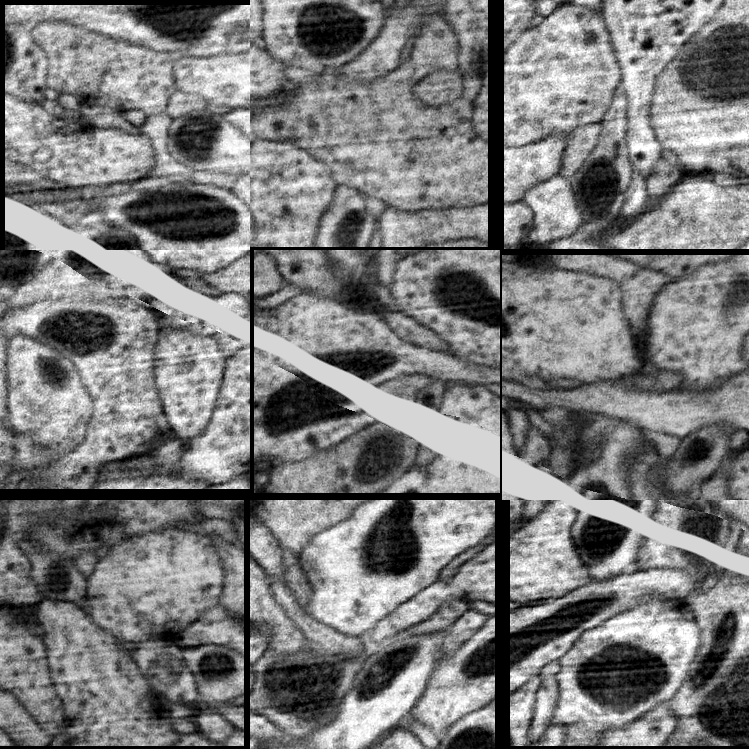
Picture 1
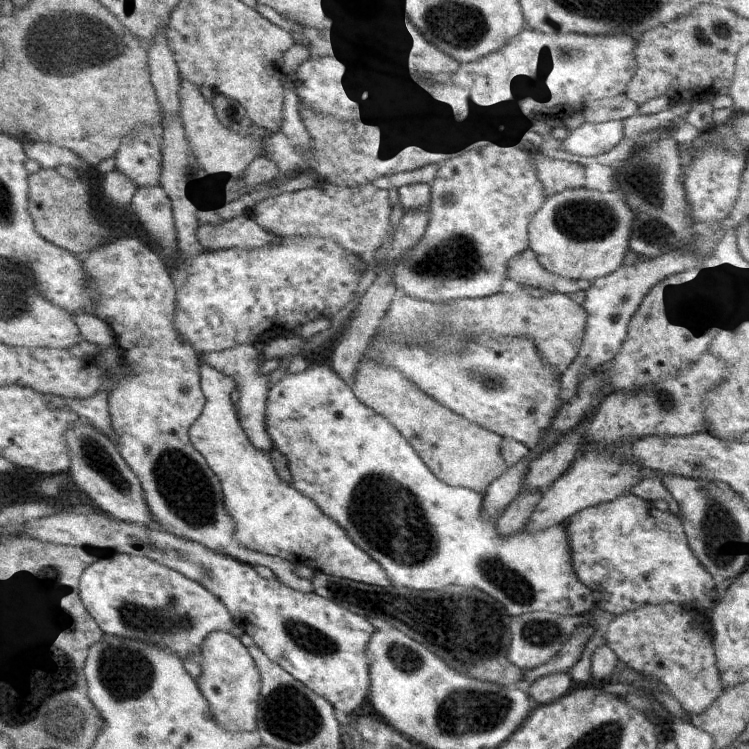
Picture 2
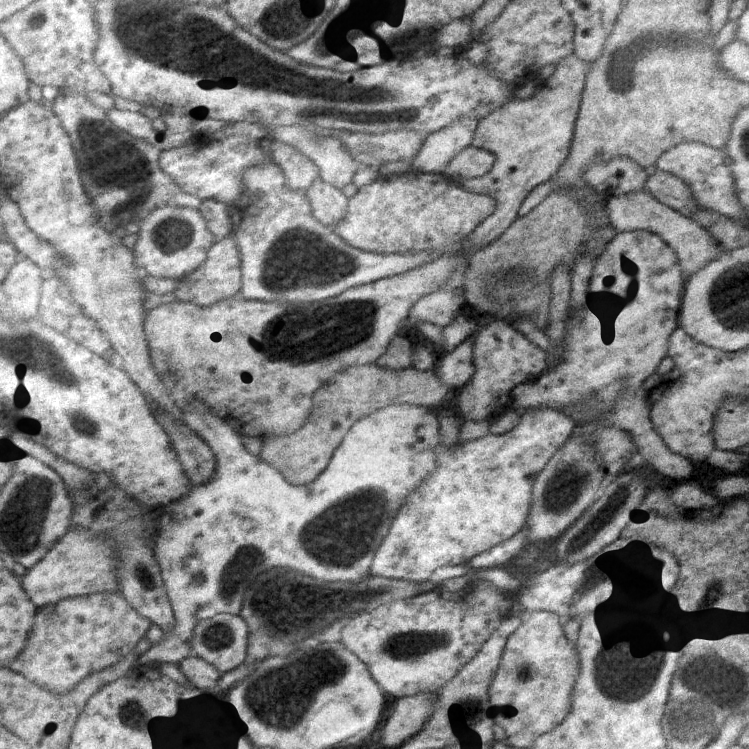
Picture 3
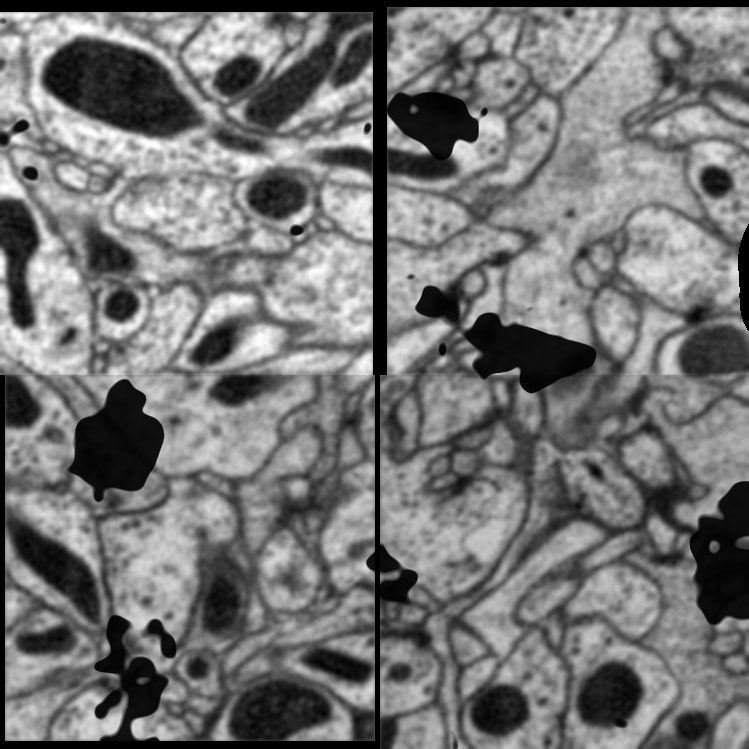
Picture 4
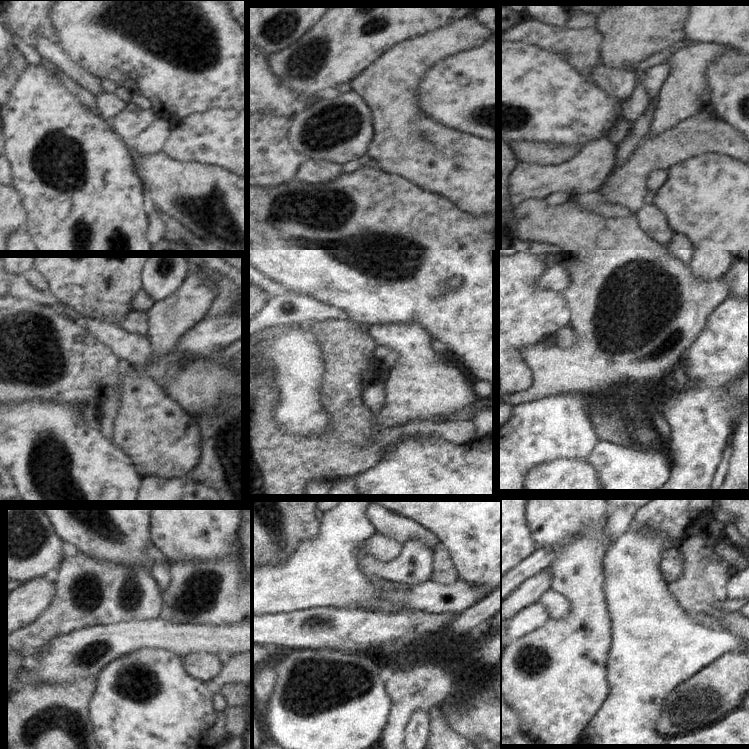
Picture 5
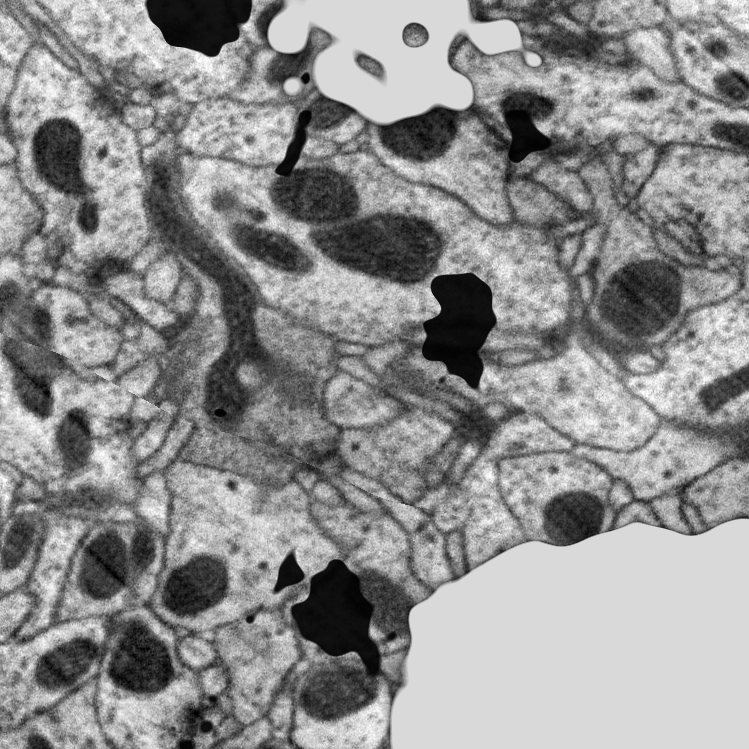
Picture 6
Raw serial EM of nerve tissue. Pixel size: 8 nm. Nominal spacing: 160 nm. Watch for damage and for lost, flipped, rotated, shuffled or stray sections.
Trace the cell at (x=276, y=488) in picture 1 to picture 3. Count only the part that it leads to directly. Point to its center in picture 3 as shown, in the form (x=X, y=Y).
(x=352, y=395)

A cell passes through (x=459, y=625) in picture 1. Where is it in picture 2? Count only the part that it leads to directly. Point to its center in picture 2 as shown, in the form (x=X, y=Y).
(x=150, y=409)

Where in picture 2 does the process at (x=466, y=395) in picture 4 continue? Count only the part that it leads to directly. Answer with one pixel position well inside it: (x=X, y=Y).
(x=241, y=363)

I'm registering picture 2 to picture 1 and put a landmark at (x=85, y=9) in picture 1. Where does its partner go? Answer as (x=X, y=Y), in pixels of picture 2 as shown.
(x=710, y=10)

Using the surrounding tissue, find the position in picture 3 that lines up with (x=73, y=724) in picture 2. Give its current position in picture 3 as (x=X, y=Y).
(x=675, y=724)

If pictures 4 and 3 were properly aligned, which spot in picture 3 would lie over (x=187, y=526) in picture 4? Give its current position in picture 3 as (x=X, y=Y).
(x=238, y=486)

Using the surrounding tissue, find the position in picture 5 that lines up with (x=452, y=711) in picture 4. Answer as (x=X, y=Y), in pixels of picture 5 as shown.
(x=484, y=674)

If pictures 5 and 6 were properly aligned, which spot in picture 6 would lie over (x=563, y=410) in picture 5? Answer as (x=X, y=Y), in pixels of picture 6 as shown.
(x=554, y=416)

